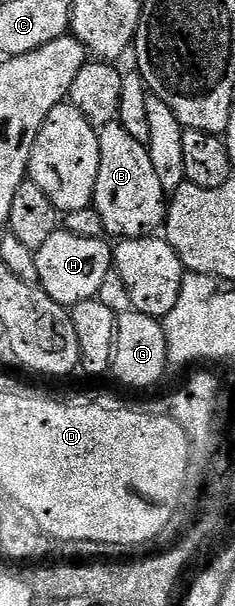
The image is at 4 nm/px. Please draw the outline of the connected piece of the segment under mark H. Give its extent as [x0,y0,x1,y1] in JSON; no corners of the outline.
[33,229,111,308]

